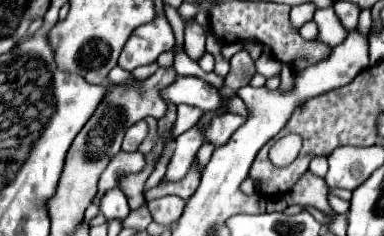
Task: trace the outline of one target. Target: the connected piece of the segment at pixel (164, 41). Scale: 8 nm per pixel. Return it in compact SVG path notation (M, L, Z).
M155 16L153 22L139 26L129 42L125 44L119 66L127 72L133 72L137 66L145 66L149 62L155 62L157 56L165 50L173 50L175 36L165 16Z

